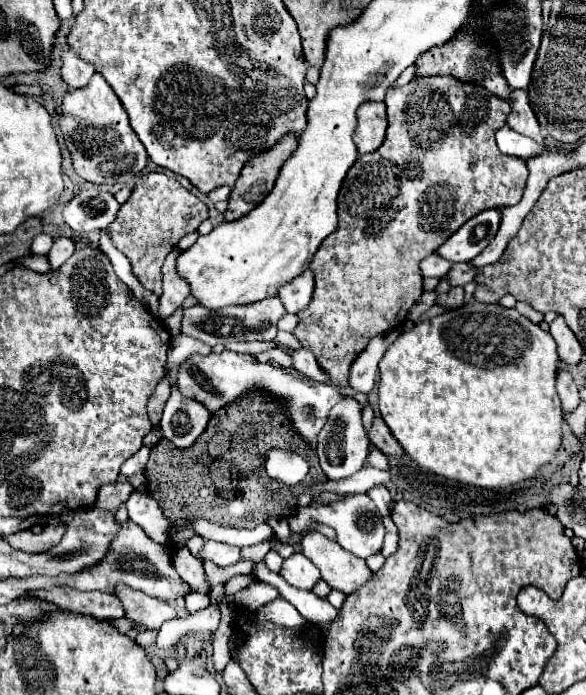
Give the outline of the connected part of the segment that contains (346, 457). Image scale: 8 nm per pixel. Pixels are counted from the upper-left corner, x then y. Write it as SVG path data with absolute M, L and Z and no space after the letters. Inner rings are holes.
M345 396L345 400L341 400L339 404L335 404L329 410L327 418L329 418L327 424L323 426L323 430L317 436L317 456L319 456L321 468L323 468L325 476L331 480L347 478L365 464L367 452L371 446L367 432L363 428L363 422L361 422L361 406L353 396Z

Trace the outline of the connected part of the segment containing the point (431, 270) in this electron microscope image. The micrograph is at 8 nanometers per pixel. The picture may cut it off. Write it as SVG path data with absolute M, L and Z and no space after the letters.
M431 254L431 256L427 256L427 258L423 258L423 260L419 262L419 268L421 268L423 278L429 278L429 276L433 276L433 278L443 278L443 276L449 272L451 266L453 266L451 262L445 262L445 260L443 260L441 256L437 256L437 254Z

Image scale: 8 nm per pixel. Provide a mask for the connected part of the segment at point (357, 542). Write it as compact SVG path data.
M345 494L341 496L339 500L335 502L329 502L325 506L309 506L309 508L297 508L293 516L287 518L289 520L289 528L291 528L291 536L289 540L283 540L279 536L271 536L267 538L265 542L261 544L255 544L255 546L249 546L249 548L243 548L241 550L241 560L251 560L251 562L259 562L263 560L263 556L273 548L273 544L285 544L285 546L299 546L299 540L303 536L303 532L307 530L309 524L317 522L317 524L325 524L325 526L331 526L333 530L337 530L337 542L353 552L355 556L359 558L367 558L371 554L377 554L383 546L383 536L385 536L385 528L381 524L381 514L375 506L375 502L367 496L367 494Z

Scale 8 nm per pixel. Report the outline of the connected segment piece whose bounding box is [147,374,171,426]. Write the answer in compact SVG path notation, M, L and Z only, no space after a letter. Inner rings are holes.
M165 374L163 380L161 380L161 384L157 384L157 388L155 388L155 392L153 392L153 396L151 396L149 404L147 404L149 418L151 418L151 424L153 424L153 426L159 426L161 410L163 410L163 406L165 406L165 402L167 402L169 394L171 394L171 384L169 384L169 376Z

